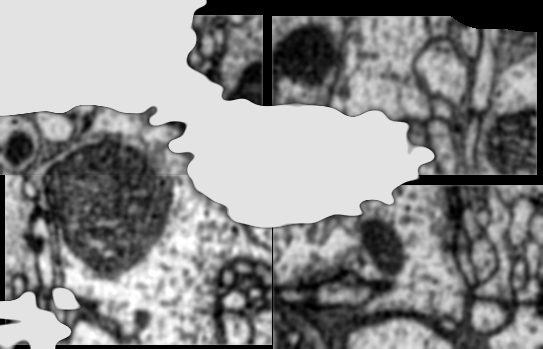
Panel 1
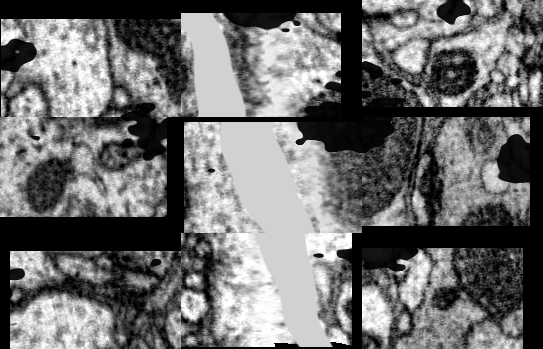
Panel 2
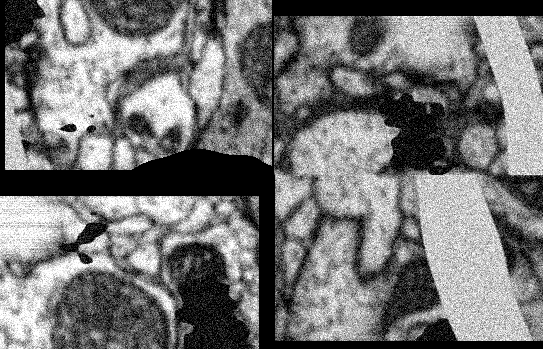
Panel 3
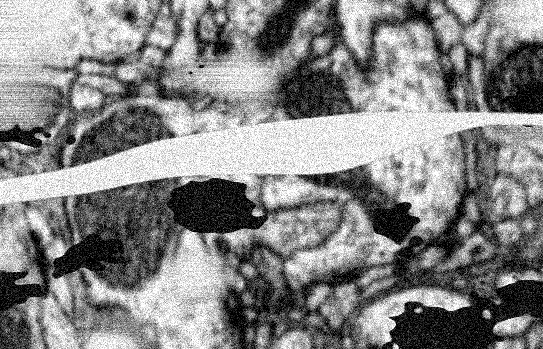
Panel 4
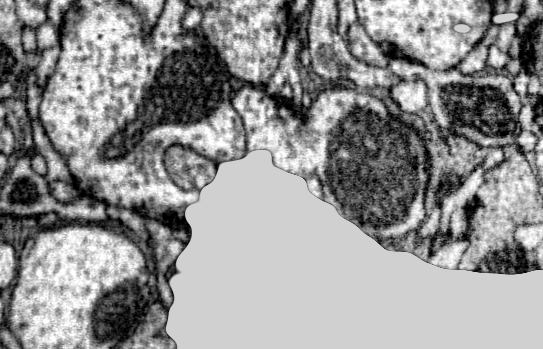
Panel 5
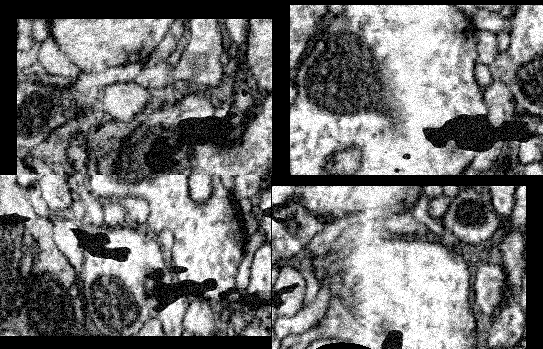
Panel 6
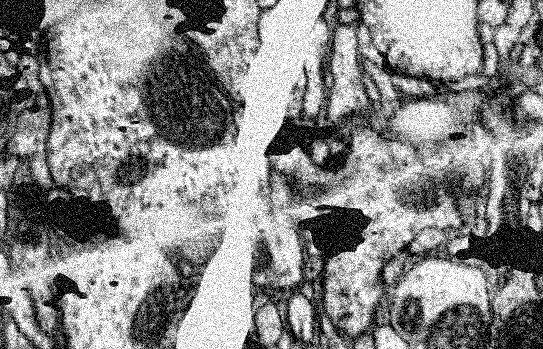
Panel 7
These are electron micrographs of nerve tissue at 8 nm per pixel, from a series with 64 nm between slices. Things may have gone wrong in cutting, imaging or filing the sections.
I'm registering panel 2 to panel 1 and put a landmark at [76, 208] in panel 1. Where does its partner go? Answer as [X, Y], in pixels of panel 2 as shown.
[394, 159]

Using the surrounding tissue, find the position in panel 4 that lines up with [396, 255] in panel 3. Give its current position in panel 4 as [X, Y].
[343, 74]

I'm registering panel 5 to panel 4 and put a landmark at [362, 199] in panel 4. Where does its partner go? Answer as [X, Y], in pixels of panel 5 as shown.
[143, 135]

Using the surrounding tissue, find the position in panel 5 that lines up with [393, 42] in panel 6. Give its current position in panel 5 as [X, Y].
[142, 50]

